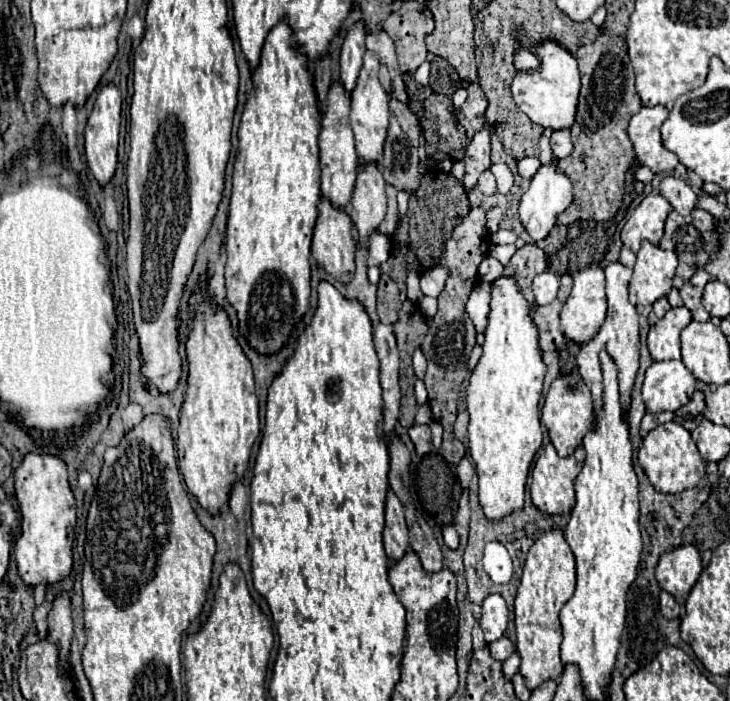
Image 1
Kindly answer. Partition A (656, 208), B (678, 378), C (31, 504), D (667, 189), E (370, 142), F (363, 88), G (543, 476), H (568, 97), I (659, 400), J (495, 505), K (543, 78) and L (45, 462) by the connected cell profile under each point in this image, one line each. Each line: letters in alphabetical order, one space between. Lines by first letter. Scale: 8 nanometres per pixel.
A
B I
C L
D
E F
G
H K
J

